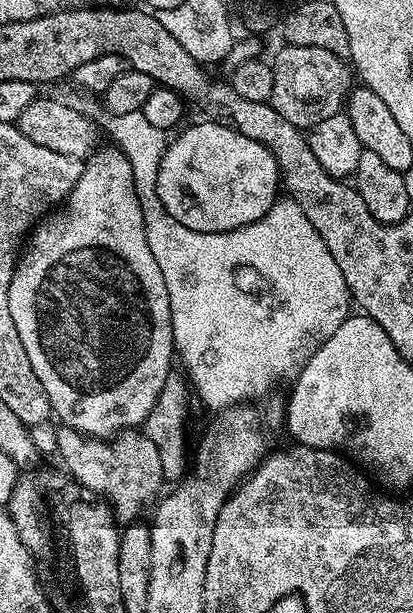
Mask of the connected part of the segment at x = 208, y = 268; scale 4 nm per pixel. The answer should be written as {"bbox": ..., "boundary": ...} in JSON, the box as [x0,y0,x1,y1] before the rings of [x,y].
{"bbox":[142,195,352,411],"boundary":[[[148,195],[142,198],[143,218],[145,219],[145,239],[149,239],[149,251],[153,251],[153,259],[157,259],[157,267],[161,267],[161,275],[165,275],[165,287],[169,291],[169,307],[171,308],[171,330],[175,340],[175,351],[178,360],[183,360],[191,381],[195,384],[195,393],[214,411],[229,409],[240,403],[251,403],[254,397],[263,397],[278,381],[290,378],[302,366],[303,362],[318,349],[337,327],[349,316],[352,308],[351,292],[347,290],[345,275],[341,275],[341,267],[337,267],[337,259],[329,255],[329,247],[325,247],[325,239],[313,231],[313,223],[305,219],[305,211],[297,207],[292,197],[284,196],[269,207],[269,211],[261,219],[257,219],[248,225],[242,225],[240,229],[225,231],[224,233],[198,233],[173,219],[165,211],[165,207],[154,196]]]}

